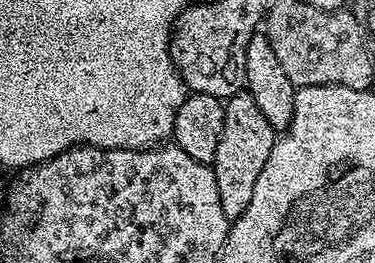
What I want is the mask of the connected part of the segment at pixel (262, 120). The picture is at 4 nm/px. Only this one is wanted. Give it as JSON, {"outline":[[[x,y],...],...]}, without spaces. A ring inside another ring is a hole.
{"outline":[[[248,90],[236,92],[224,101],[223,134],[219,134],[219,146],[215,150],[212,170],[215,174],[215,186],[219,186],[219,202],[223,205],[223,214],[231,222],[239,219],[243,210],[251,203],[251,194],[255,190],[255,181],[263,171],[267,162],[267,154],[271,154],[275,139],[275,129],[263,110],[255,102]]]}

